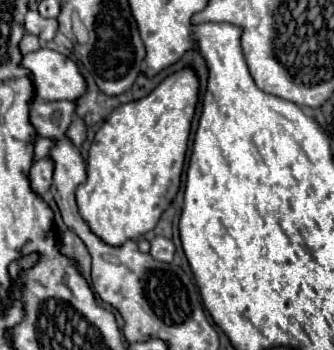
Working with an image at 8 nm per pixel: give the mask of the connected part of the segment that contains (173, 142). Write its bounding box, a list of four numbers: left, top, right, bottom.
[76,67,198,247]

